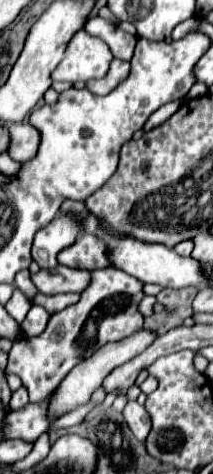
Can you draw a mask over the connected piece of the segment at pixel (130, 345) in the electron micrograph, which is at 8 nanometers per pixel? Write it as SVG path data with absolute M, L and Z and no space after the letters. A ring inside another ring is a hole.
M142 328L142 330L138 330L136 334L132 334L132 336L124 338L124 340L120 340L120 342L108 342L108 344L102 346L102 350L98 350L94 356L86 358L86 360L80 362L78 366L74 366L74 368L68 372L68 376L60 382L60 386L52 392L52 398L50 398L50 416L52 416L52 418L60 418L60 416L64 416L64 414L68 414L68 412L72 412L72 410L76 410L76 408L88 404L90 396L102 386L104 378L106 378L114 368L118 368L118 366L130 362L134 356L138 356L140 352L144 352L156 338L158 338L158 334L156 334L154 330L144 330L144 328Z

